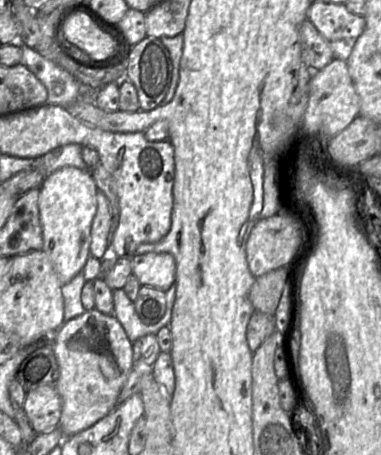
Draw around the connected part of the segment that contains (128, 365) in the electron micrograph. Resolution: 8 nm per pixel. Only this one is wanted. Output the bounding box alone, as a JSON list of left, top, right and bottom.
[52,308,134,438]

